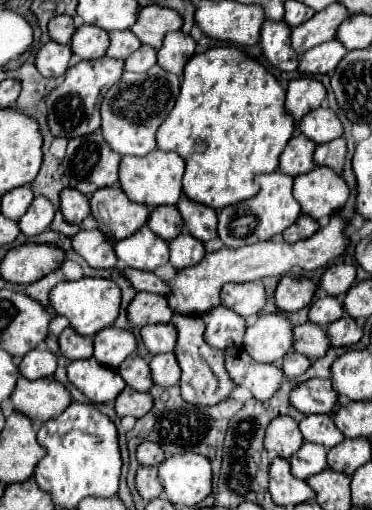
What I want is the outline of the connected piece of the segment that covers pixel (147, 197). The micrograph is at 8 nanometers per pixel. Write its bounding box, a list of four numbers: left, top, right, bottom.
[118,149,184,207]

